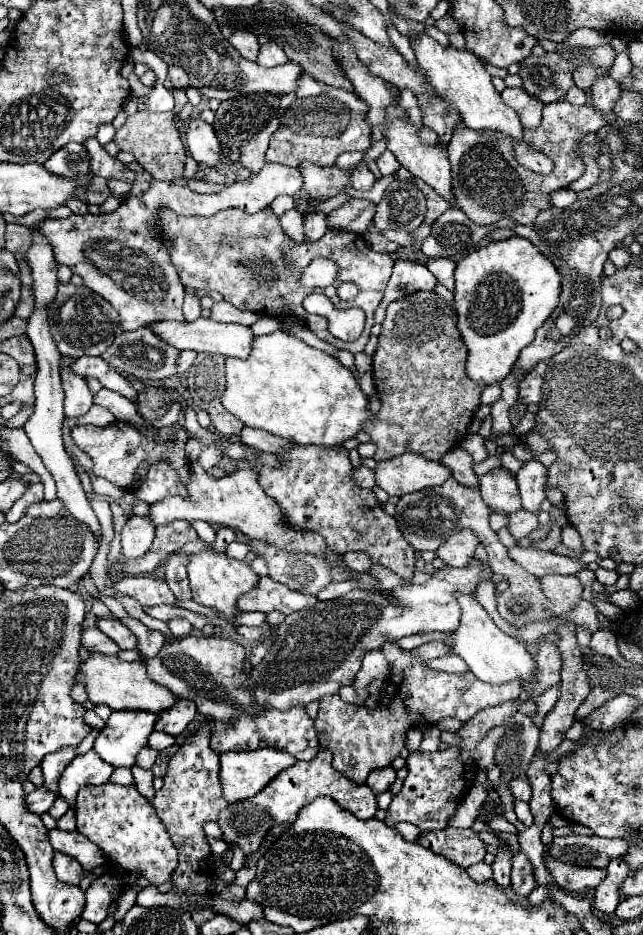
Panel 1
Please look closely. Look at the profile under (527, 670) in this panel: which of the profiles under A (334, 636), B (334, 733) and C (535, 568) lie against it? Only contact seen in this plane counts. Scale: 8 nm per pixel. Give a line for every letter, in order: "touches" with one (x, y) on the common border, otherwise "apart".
A: touches (460, 607)
B: touches (495, 683)
C: apart

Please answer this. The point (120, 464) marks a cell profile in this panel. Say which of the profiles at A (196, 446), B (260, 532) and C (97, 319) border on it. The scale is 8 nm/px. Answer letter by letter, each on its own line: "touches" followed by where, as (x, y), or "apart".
A: touches (184, 450)
B: touches (189, 471)
C: apart

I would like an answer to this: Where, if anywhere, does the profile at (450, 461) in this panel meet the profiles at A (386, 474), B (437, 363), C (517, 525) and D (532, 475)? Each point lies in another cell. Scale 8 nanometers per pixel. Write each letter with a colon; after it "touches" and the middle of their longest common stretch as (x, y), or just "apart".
A: touches (447, 468)
B: touches (448, 451)
C: apart
D: apart

